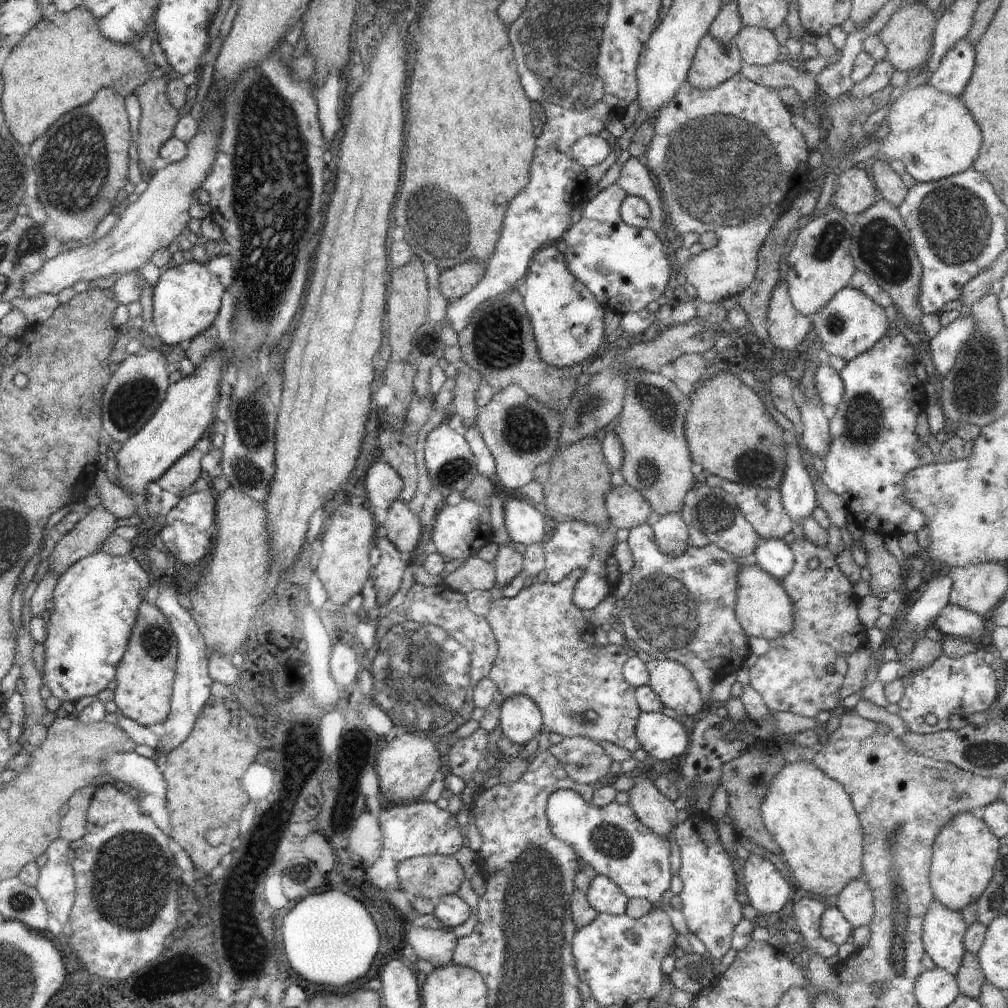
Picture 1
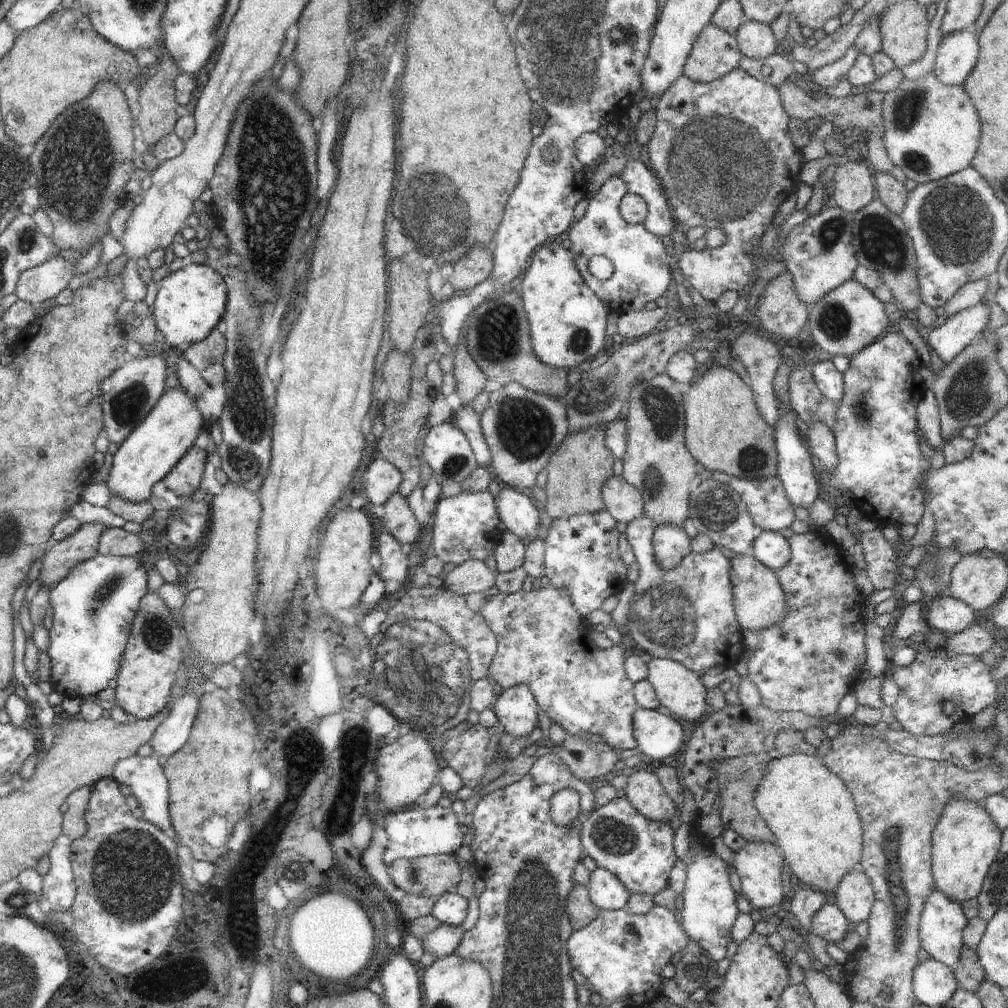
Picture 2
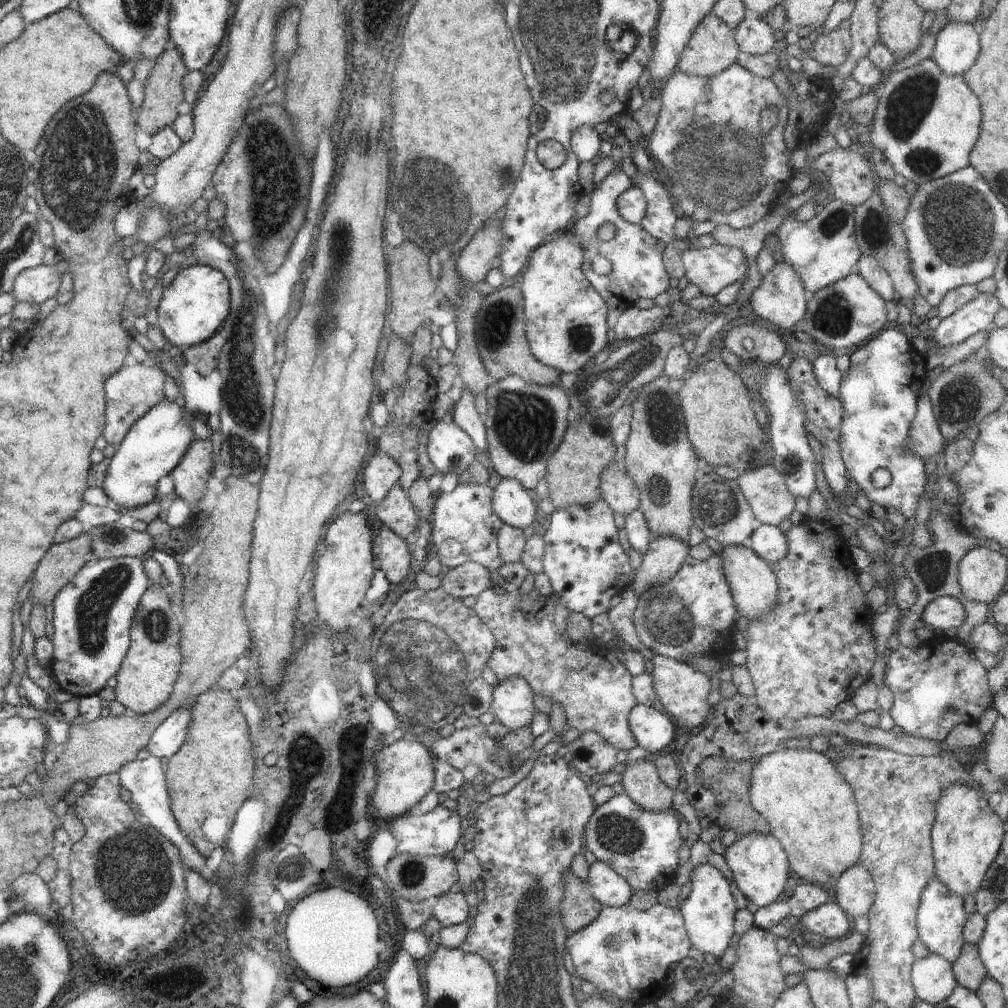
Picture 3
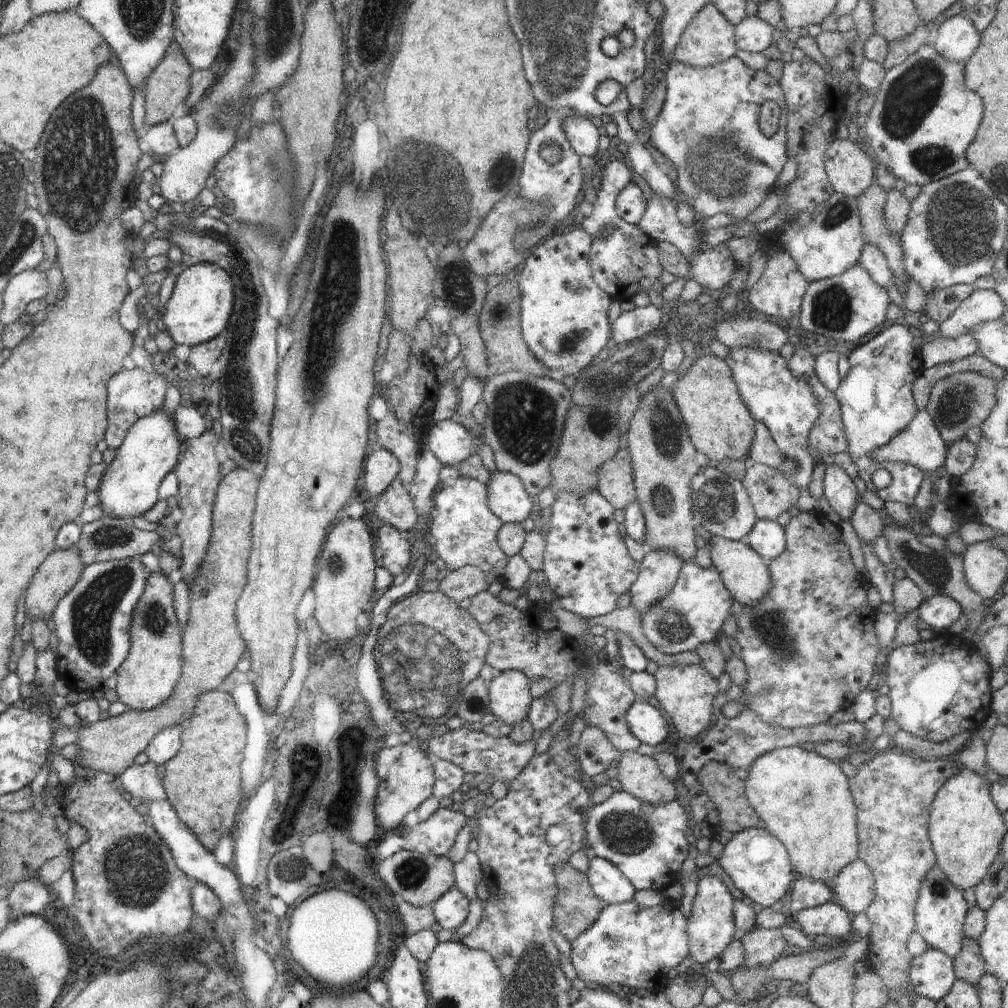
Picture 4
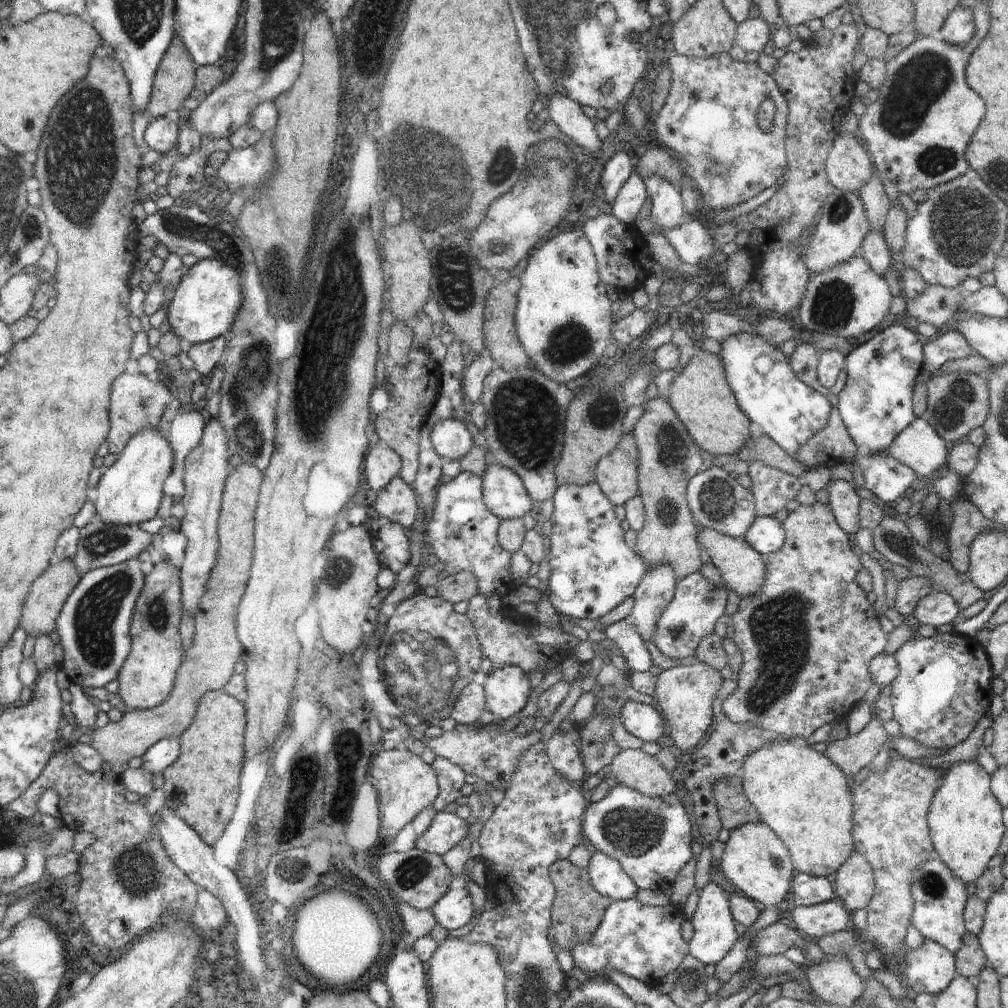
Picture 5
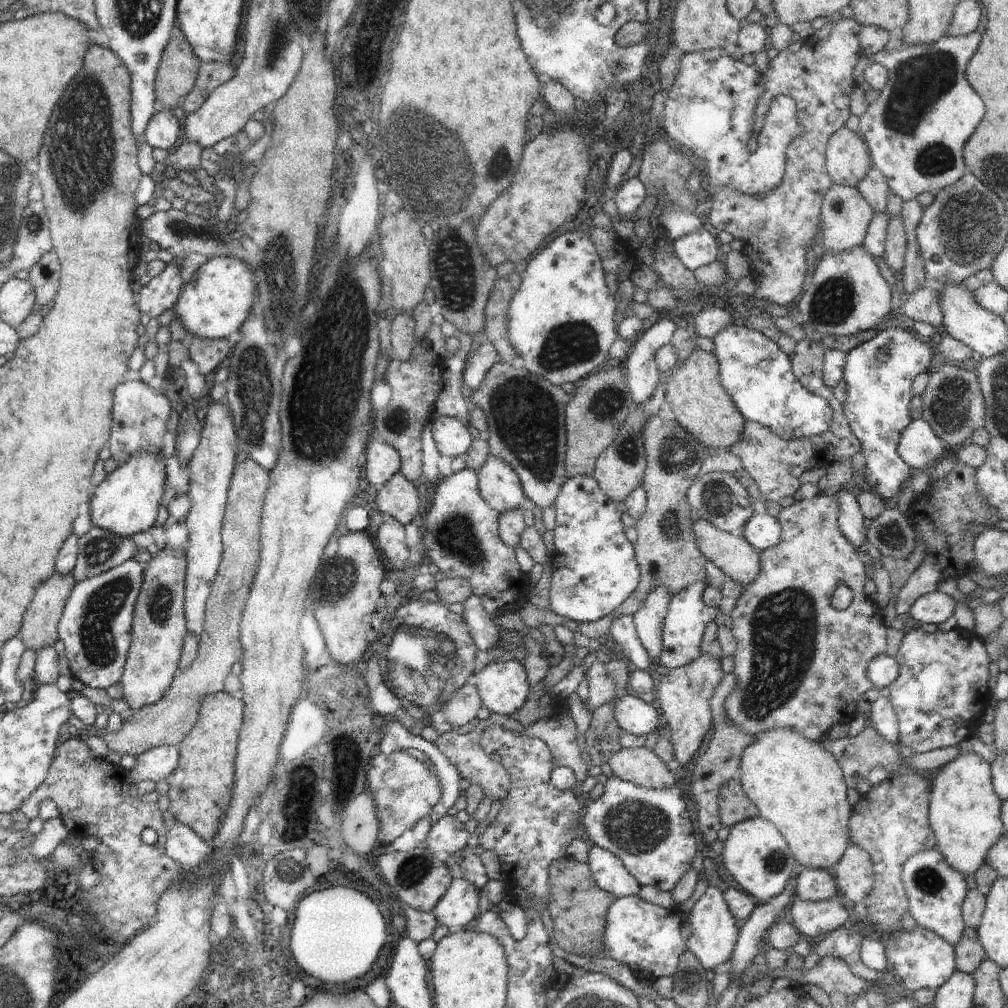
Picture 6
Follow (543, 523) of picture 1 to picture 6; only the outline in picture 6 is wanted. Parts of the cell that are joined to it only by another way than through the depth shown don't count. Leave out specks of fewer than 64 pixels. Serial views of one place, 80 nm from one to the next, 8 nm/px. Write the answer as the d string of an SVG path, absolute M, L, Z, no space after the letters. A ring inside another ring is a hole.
M490 454L479 468L477 477L484 502L498 514L531 506L524 496L518 475L501 458Z

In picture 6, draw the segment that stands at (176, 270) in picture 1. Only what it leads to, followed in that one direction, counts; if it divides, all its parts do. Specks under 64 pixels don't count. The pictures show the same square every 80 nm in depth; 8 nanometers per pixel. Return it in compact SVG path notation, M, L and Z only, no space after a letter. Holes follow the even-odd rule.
M214 257L199 268L191 284L183 287L184 292L179 294L178 302L174 304L176 318L182 322L184 330L192 336L201 339L226 339L233 332L241 330L243 324L249 319L255 306L257 288L253 270L247 262L234 257Z

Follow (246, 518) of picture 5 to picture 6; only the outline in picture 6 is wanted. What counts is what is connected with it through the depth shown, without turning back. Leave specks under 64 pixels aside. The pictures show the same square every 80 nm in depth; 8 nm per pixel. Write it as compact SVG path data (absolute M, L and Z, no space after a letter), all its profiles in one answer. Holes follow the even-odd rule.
M248 458L239 464L235 464L227 494L221 530L223 542L222 562L220 562L220 570L218 570L218 574L214 578L210 596L205 604L203 631L201 639L198 641L197 658L189 668L176 672L172 684L162 700L137 710L131 720L123 722L122 728L118 732L106 733L102 739L110 752L116 751L121 755L130 754L130 756L136 756L160 745L177 745L181 743L182 739L196 724L199 708L204 697L224 691L225 678L230 674L232 666L241 662L243 656L243 646L240 640L241 620L246 601L248 600L248 594L250 594L253 580L259 567L261 551L260 525L265 494L269 484L270 473L265 468L262 468L254 459Z

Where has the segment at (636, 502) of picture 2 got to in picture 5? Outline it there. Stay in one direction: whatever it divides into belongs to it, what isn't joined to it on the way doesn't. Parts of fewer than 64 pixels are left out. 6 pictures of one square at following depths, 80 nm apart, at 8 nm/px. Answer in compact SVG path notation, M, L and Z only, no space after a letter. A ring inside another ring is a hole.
M632 433L623 434L618 446L603 456L595 468L595 480L606 498L616 506L639 494L639 450Z

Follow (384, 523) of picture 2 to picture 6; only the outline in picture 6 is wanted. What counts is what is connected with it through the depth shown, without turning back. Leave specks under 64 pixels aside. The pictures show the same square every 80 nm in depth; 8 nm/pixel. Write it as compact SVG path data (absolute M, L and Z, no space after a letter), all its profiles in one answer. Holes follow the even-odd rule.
M400 471L376 489L376 505L383 515L395 518L404 526L420 512L417 484L408 480Z

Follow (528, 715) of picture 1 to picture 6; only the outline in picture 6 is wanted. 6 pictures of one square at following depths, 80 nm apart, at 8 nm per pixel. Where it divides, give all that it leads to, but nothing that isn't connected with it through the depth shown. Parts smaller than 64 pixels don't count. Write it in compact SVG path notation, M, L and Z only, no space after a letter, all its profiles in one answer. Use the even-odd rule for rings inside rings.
M504 658L476 670L478 689L483 706L496 714L511 715L528 698L530 684L522 663Z

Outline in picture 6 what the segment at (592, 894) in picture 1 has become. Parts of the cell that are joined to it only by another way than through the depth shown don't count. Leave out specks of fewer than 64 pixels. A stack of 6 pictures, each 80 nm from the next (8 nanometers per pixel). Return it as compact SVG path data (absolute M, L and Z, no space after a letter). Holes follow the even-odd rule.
M593 845L589 850L588 866L591 870L592 878L595 883L606 892L611 892L615 898L634 896L642 888L638 881L624 868L622 861L609 850L603 849L598 845Z

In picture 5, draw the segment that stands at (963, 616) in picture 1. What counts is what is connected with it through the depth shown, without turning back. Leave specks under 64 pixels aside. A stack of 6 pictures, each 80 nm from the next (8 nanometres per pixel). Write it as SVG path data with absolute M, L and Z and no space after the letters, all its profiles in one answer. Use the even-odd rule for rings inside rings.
M936 591L926 595L914 609L911 621L914 625L930 624L930 626L944 626L954 622L959 616L958 605L953 596L944 591Z

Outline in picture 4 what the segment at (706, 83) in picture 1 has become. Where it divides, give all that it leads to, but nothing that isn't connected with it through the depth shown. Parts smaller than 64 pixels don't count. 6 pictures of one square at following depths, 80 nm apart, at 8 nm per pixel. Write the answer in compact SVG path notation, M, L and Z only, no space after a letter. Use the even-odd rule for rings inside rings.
M712 1L705 4L688 23L673 50L672 58L684 65L692 65L692 68L708 68L708 65L734 57L738 49L733 24L726 20Z

